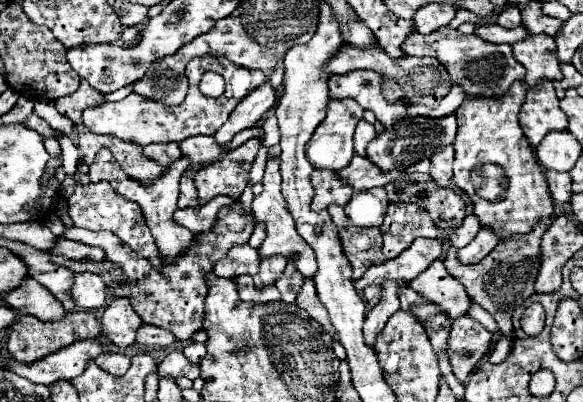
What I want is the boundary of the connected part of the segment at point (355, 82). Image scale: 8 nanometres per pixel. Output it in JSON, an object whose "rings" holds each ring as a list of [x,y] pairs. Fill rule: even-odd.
{"rings":[[[371,70],[349,71],[343,75],[333,75],[329,79],[329,95],[333,99],[355,99],[363,109],[369,109],[375,113],[377,121],[383,123],[383,127],[391,127],[395,123],[395,117],[403,115],[407,105],[391,105],[383,101],[383,95],[379,91],[379,75]]]}

